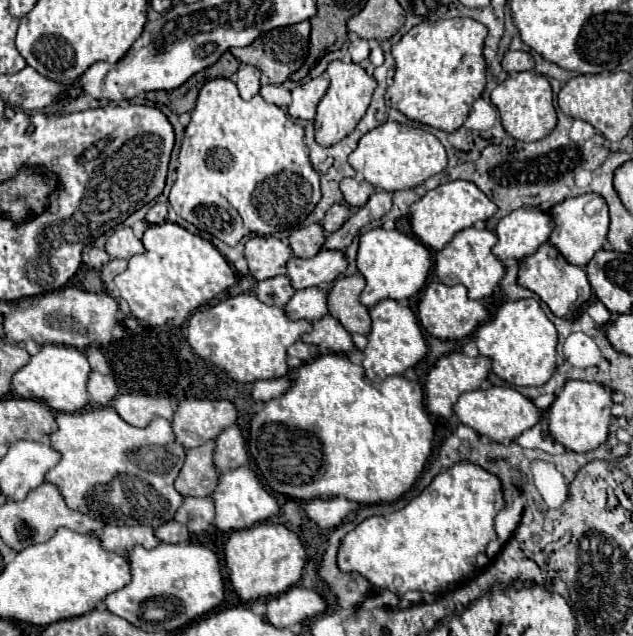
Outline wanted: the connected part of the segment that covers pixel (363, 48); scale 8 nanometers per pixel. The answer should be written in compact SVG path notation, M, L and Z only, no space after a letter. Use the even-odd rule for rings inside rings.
M351 38L349 54L351 54L351 60L355 64L361 64L369 56L369 42L367 40L361 40L361 38Z

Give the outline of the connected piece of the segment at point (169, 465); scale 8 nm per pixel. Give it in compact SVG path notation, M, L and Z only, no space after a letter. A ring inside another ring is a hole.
M111 406L81 414L57 414L55 420L59 430L51 434L51 442L63 458L47 472L47 480L61 488L71 510L117 526L157 528L173 520L183 502L173 484L181 472L185 448L175 440L169 420L157 418L147 428L135 428Z

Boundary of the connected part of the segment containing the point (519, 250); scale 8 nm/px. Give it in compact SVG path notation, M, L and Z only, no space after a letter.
M523 206L499 222L499 242L493 252L499 260L521 260L549 240L553 226L553 218L547 212L533 206Z

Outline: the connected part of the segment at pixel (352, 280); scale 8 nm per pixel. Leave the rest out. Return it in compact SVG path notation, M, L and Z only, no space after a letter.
M361 274L335 280L329 292L329 312L349 332L359 332L367 336L371 330L371 318L369 318L369 308L359 302L359 294L363 288L365 288L365 278Z

